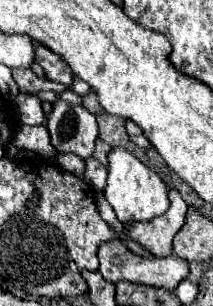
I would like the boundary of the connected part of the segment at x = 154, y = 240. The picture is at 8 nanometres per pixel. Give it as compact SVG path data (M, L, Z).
M170 189L170 197L174 197L174 201L170 203L168 213L148 223L132 225L132 239L154 257L164 257L172 253L172 239L180 231L186 219L188 207L184 199L174 189Z

